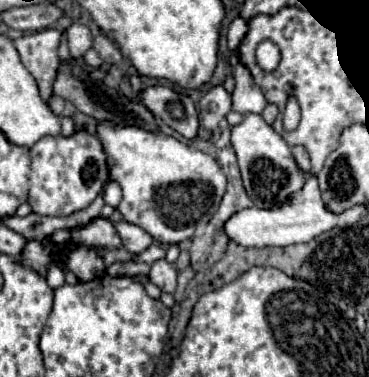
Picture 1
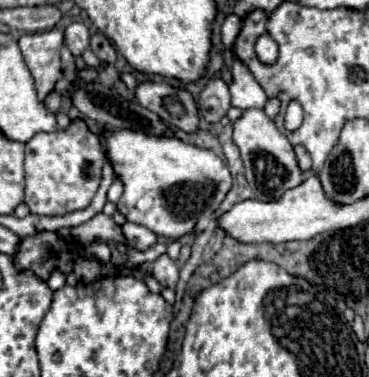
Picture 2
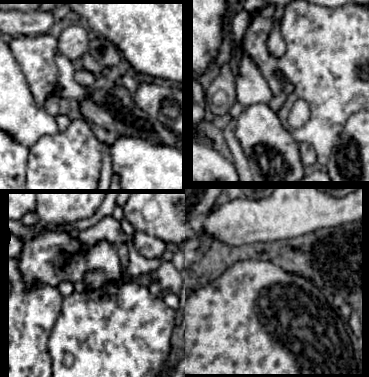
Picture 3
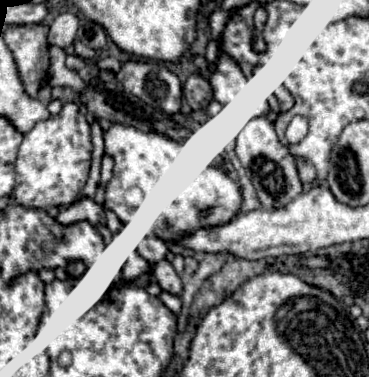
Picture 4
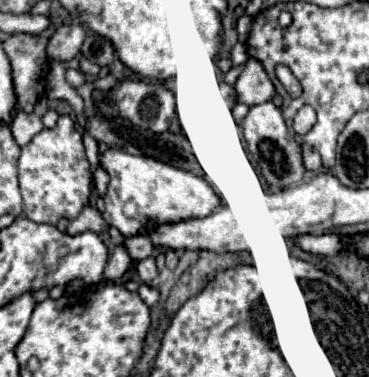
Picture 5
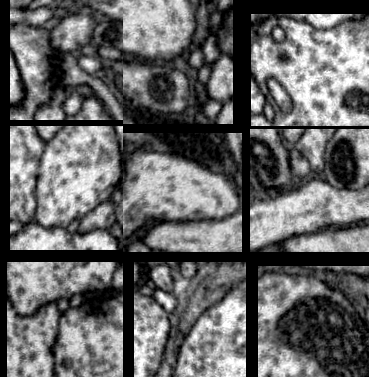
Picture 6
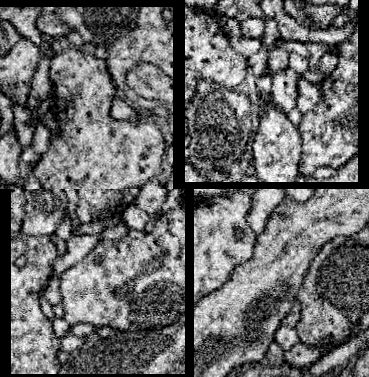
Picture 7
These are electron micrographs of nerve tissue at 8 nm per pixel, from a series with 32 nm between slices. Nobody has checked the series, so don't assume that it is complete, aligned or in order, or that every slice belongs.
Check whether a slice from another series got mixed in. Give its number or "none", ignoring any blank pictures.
7

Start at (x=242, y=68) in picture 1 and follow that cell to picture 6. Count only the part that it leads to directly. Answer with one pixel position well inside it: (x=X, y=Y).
(x=227, y=83)

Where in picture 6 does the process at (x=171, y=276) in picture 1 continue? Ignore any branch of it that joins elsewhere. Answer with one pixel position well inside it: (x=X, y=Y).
(x=160, y=275)

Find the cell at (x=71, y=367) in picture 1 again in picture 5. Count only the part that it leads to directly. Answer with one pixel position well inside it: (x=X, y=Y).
(x=90, y=339)

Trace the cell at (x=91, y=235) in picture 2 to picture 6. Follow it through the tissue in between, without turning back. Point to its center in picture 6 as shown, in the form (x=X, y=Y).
(x=102, y=216)

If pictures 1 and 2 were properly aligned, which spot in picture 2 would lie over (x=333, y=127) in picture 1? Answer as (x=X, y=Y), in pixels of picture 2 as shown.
(x=335, y=124)

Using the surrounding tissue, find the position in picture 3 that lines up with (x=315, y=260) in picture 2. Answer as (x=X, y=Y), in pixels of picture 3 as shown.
(x=309, y=257)

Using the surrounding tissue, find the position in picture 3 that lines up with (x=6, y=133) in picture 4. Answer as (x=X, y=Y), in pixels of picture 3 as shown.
(x=13, y=146)

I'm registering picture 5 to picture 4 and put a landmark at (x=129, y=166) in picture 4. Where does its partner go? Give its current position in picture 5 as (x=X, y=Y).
(x=122, y=183)

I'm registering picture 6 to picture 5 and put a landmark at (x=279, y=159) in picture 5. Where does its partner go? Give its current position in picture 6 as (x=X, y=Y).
(x=271, y=165)

